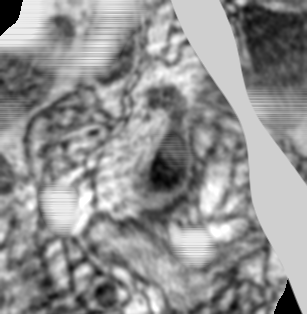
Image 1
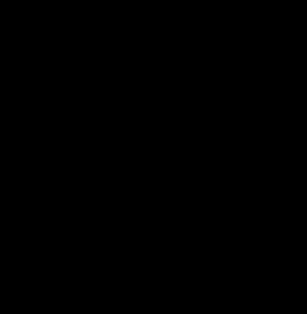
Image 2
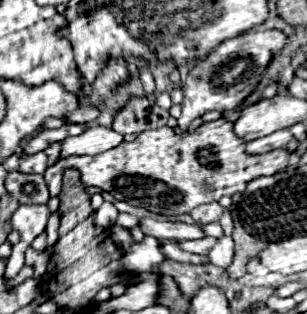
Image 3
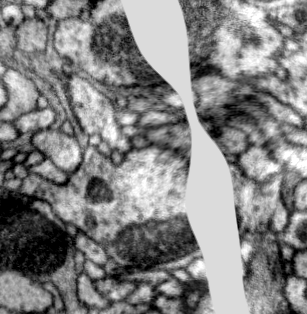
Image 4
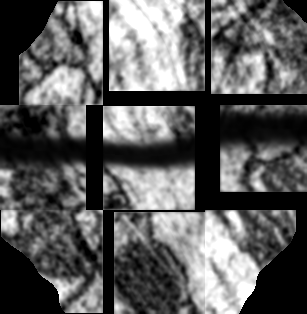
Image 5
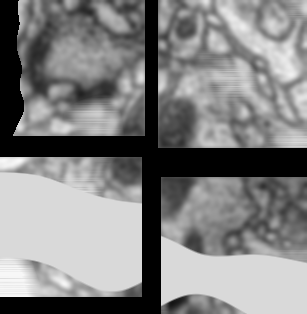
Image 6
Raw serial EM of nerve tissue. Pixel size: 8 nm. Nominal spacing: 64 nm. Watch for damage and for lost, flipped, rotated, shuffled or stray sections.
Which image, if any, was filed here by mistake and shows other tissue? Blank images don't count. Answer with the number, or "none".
5

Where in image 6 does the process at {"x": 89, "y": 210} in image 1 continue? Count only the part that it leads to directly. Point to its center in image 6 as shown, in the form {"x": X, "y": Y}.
{"x": 242, "y": 114}

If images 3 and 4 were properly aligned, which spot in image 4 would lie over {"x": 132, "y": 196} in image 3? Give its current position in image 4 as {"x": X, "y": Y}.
{"x": 165, "y": 251}

